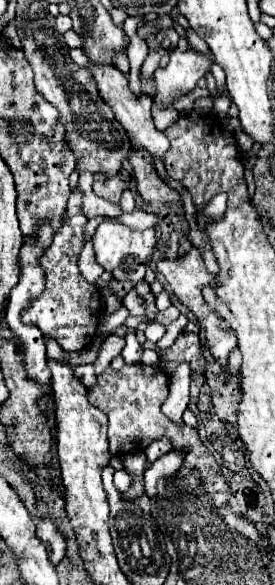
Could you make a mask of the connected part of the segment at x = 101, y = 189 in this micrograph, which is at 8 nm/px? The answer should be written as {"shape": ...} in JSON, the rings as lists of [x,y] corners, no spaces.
{"shape":[[[120,173],[116,177],[104,177],[104,175],[94,177],[94,193],[106,197],[108,201],[120,201],[124,189],[126,189],[126,179],[120,177]]]}

